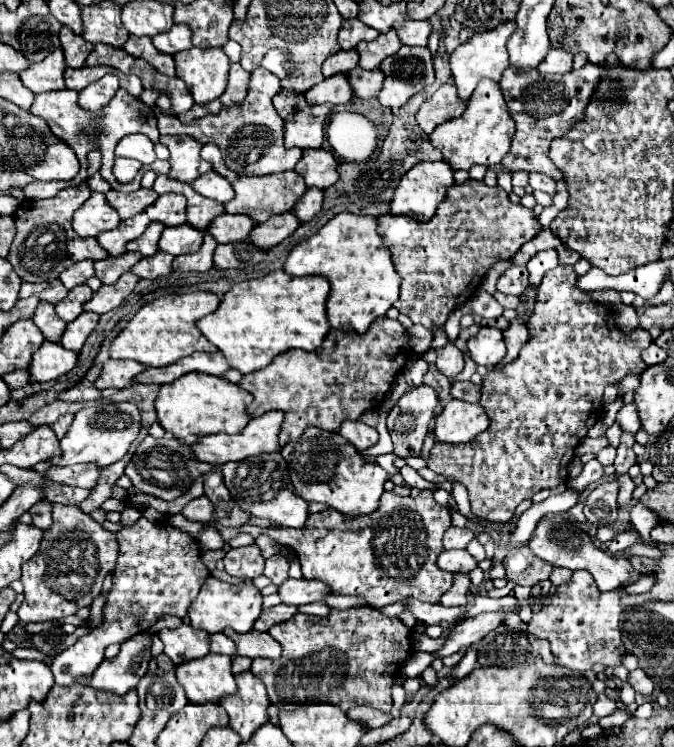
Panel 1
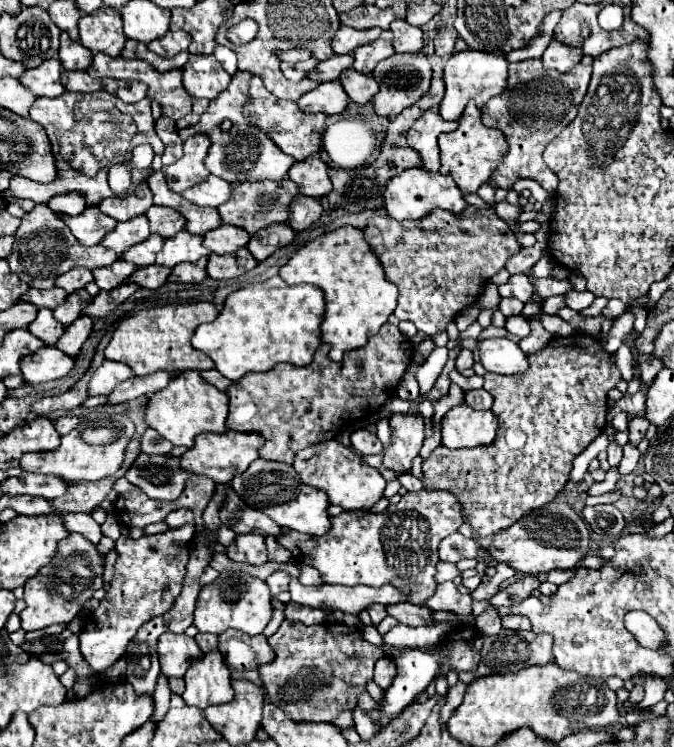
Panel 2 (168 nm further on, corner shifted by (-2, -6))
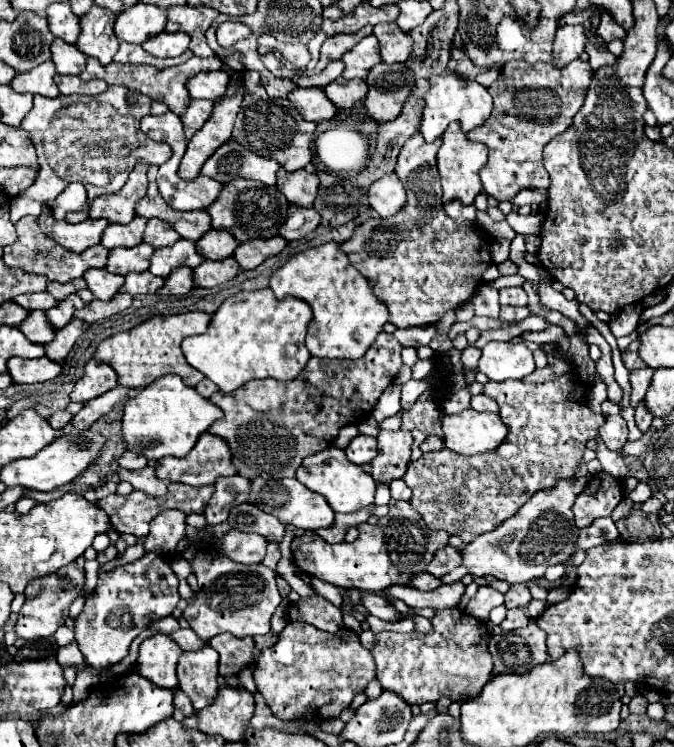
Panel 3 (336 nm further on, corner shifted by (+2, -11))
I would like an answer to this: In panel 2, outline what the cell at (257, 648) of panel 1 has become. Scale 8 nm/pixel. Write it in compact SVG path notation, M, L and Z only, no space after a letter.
M225 630L219 634L217 650L223 654L223 662L231 670L255 670L275 656L263 634L249 636L239 630Z

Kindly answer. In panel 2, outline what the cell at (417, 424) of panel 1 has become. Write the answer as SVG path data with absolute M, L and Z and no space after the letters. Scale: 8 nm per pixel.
M393 414L389 420L391 444L383 454L383 466L395 474L407 472L419 454L425 438L423 418L411 414Z

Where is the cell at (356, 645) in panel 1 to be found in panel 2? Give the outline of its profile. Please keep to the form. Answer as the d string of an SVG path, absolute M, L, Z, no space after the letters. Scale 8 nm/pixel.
M285 620L281 628L269 638L269 644L275 652L275 660L265 666L259 666L261 680L269 694L269 702L275 704L275 698L281 696L279 692L283 692L283 702L287 704L285 710L291 714L289 704L295 706L295 702L299 702L299 720L309 720L309 722L331 722L341 710L353 710L359 694L365 692L365 684L373 678L373 666L377 658L383 654L381 648L369 644L363 638L359 628L349 628L339 622L305 626L301 622Z

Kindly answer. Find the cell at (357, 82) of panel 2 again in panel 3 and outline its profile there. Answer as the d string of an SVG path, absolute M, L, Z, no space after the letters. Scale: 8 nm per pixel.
M363 79L345 81L345 83L333 81L325 87L325 93L337 109L351 109L355 103L361 103L365 99L367 83Z

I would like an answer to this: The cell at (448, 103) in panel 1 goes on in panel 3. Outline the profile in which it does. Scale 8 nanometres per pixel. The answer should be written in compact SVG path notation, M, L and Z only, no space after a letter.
M419 133L407 139L395 167L395 173L399 175L399 179L407 189L407 205L399 211L405 213L405 219L401 215L393 215L391 219L367 219L353 231L351 239L341 245L349 261L369 279L369 285L373 287L375 295L389 307L391 313L389 323L395 323L397 327L433 325L447 311L461 307L461 303L469 301L475 289L481 285L481 275L493 265L491 257L493 239L489 235L485 237L485 233L475 223L453 225L453 221L443 211L439 171L437 171L439 147L441 139L427 143Z

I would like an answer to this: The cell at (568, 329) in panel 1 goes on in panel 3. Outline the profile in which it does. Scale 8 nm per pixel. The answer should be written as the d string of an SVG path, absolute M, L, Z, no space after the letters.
M551 365L535 369L525 379L503 383L487 381L483 393L499 405L499 417L509 429L505 441L495 451L479 453L473 457L457 455L453 451L447 451L445 447L441 451L423 453L421 459L411 463L407 473L403 475L405 483L413 491L411 505L421 513L427 527L435 531L445 529L449 535L459 535L465 543L471 543L471 539L495 529L499 523L503 523L503 519L515 515L515 511L523 503L527 503L527 499L531 499L535 491L555 487L555 483L561 479L575 479L577 467L585 453L585 443L597 437L599 427L605 423L604 415L593 413L587 403L577 403L577 389L587 391L589 387L581 385L575 371L557 375Z

